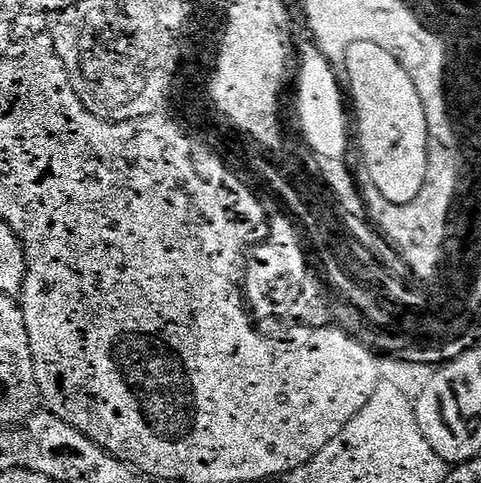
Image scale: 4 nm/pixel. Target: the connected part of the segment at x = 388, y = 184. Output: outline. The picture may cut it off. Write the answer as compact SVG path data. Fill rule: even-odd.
M359 38L346 48L338 68L346 85L346 96L350 101L351 111L352 108L356 111L354 140L355 143L356 140L360 143L359 159L362 161L362 167L370 172L379 199L384 200L387 205L411 203L423 186L424 176L427 174L426 150L429 135L422 102L410 74L381 46L374 46L373 41Z

